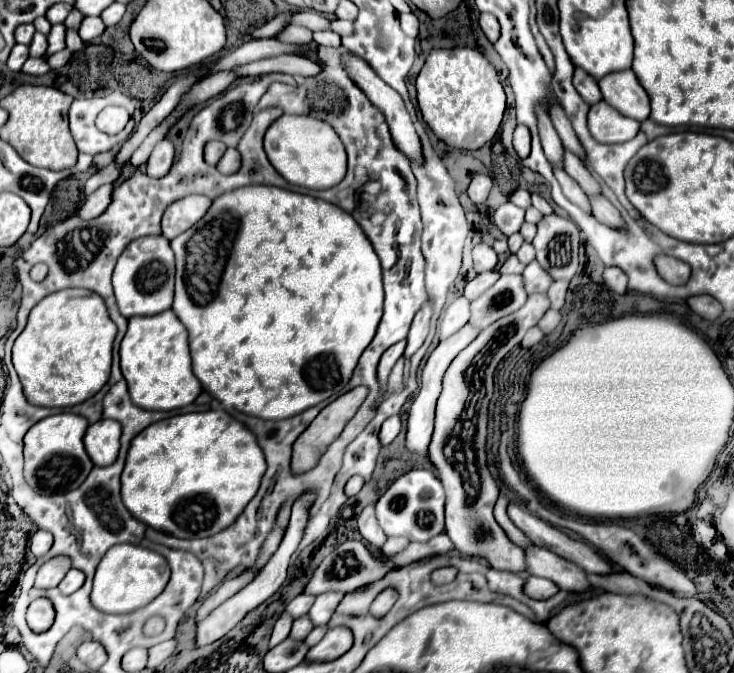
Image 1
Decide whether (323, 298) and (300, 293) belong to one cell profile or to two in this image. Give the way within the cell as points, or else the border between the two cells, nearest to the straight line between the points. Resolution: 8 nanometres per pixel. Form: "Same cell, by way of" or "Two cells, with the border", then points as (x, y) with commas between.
Same cell, by way of (313, 297)

